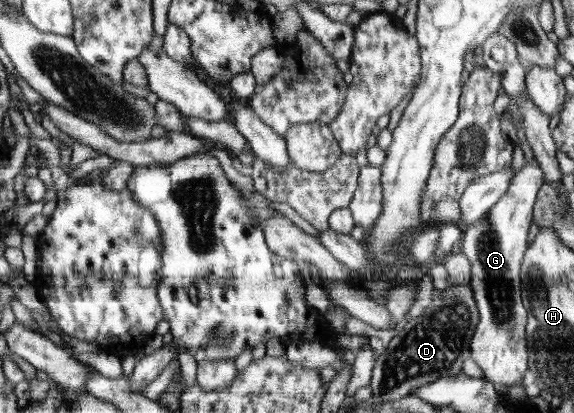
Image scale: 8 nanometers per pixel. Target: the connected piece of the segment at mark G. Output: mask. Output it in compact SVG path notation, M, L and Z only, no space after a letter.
M535 159L528 163L510 181L508 190L502 198L474 225L462 227L462 253L468 255L471 266L471 282L474 298L479 310L479 323L471 338L472 360L482 368L485 379L493 385L504 385L507 388L513 384L522 383L528 376L528 345L526 340L526 325L529 312L521 299L521 264L525 250L526 239L533 218L533 206L535 205L538 191L545 183L545 176L539 162Z

